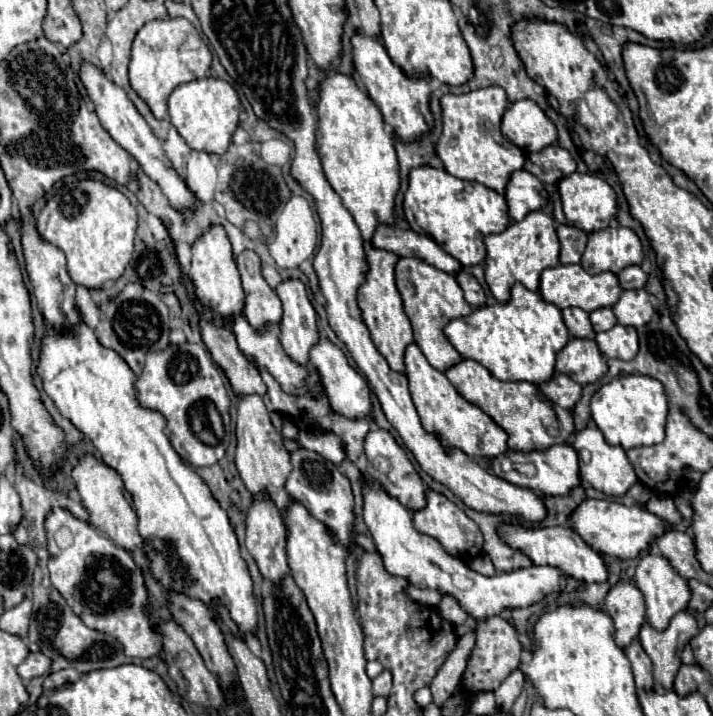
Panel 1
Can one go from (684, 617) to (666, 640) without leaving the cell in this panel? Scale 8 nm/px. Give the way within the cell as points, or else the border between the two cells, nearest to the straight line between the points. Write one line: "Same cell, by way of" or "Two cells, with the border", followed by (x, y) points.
Same cell, by way of (672, 631)

